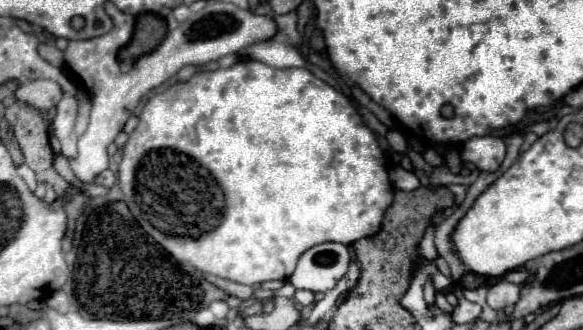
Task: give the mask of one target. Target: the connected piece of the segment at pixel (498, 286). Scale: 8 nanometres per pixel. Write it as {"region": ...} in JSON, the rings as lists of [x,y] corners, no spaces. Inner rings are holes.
{"region":[[[502,279],[488,287],[488,305],[496,311],[512,307],[518,301],[518,297],[520,297],[520,287],[516,283],[508,283]]]}

